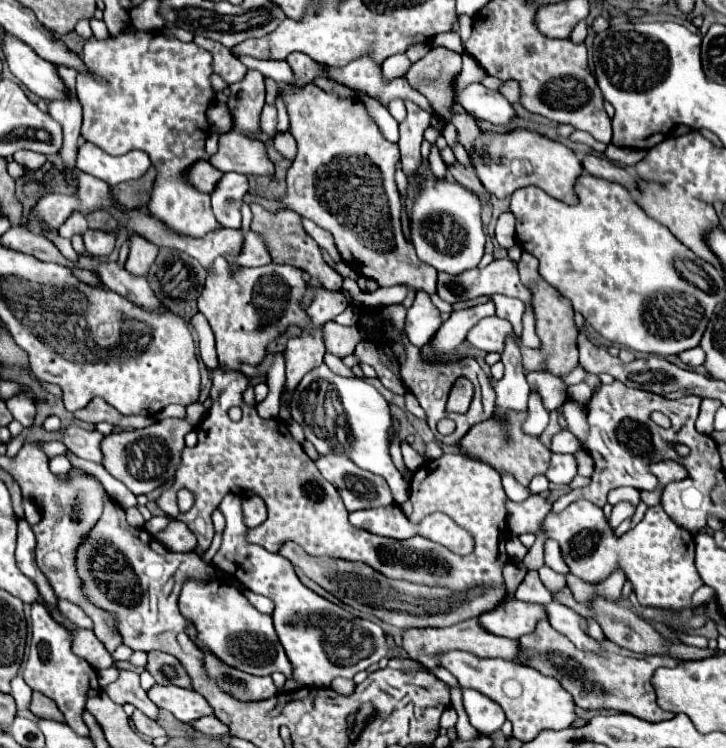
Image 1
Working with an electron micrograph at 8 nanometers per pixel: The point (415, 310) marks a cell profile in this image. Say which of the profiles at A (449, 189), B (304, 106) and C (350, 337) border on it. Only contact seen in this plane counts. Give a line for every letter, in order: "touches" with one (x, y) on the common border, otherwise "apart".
A: apart
B: touches (415, 294)
C: apart

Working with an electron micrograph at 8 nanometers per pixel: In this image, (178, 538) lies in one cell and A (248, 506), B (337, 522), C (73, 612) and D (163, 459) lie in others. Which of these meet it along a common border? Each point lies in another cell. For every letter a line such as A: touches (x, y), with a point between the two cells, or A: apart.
A: apart
B: touches (189, 529)
C: apart
D: apart

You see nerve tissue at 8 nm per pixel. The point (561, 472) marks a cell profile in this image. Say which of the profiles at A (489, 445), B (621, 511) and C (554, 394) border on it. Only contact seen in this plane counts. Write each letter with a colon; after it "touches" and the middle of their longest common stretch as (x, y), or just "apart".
A: touches (549, 464)
B: apart
C: apart

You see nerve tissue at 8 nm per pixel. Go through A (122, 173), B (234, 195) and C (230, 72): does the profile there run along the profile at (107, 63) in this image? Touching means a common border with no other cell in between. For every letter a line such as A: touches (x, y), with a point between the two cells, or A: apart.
A: touches (121, 154)
B: touches (213, 212)
C: touches (207, 51)

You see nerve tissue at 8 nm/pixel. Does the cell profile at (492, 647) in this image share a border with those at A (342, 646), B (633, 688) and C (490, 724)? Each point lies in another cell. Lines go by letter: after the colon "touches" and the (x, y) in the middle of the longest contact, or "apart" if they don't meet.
A: touches (405, 651)
B: touches (519, 650)
C: apart

